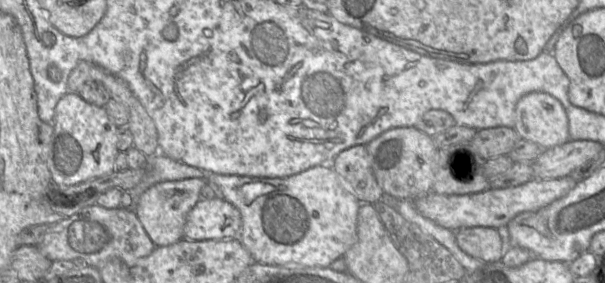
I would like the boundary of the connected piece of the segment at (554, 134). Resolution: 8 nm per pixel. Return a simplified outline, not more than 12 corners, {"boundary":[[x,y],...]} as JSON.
{"boundary":[[531,92],[515,106],[514,130],[548,149],[568,142],[561,102]]}

